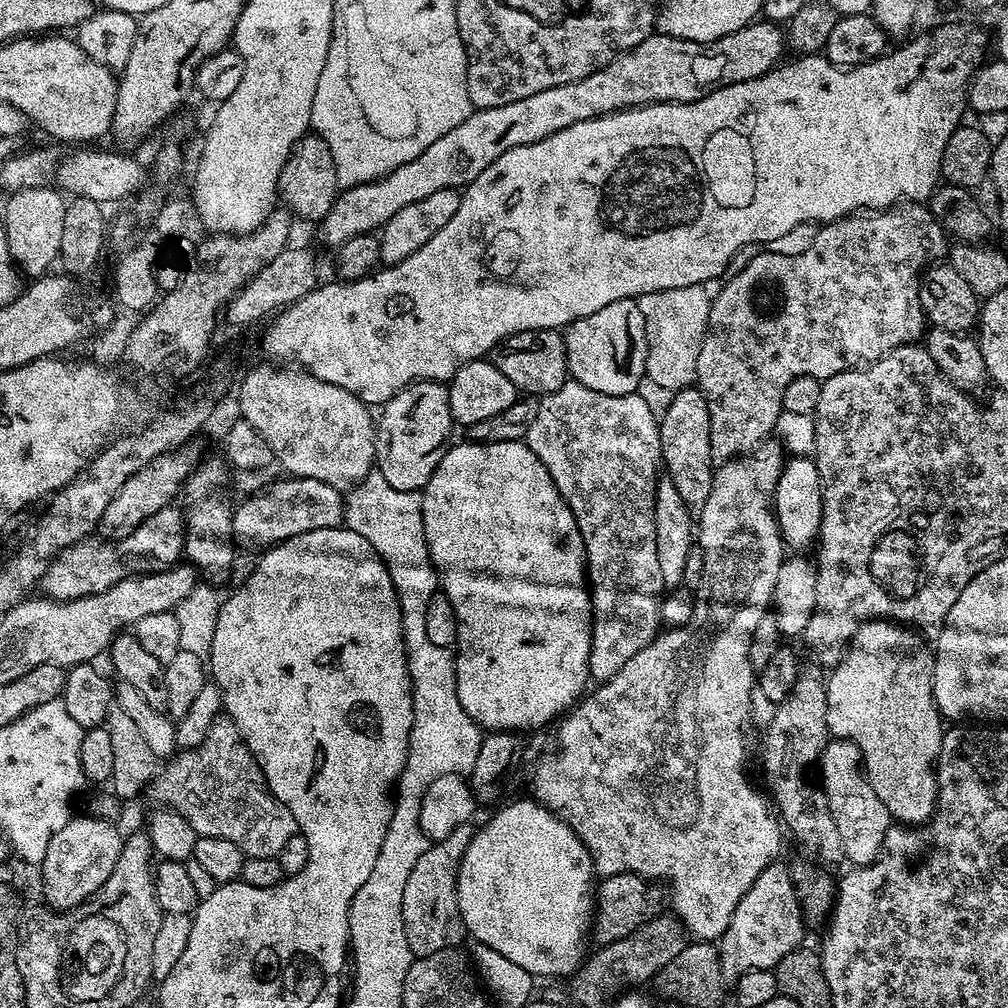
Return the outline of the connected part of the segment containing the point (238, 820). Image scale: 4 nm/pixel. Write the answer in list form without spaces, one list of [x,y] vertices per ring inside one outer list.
[[[222,714],[210,726],[210,734],[202,738],[197,748],[190,748],[173,755],[168,764],[157,771],[151,785],[150,793],[157,800],[160,808],[168,808],[172,812],[182,814],[190,826],[194,826],[197,837],[225,839],[238,846],[245,857],[276,858],[279,857],[282,846],[290,842],[290,838],[298,835],[298,827],[294,822],[291,808],[282,806],[274,798],[264,781],[260,762],[255,760],[238,730],[238,726],[227,714]]]

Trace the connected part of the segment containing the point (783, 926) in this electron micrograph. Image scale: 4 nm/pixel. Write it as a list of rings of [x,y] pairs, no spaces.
[[[777,862],[766,866],[766,870],[762,870],[762,874],[758,874],[758,878],[754,880],[754,886],[750,886],[750,890],[746,890],[746,894],[742,896],[742,902],[738,902],[738,910],[734,910],[734,918],[730,918],[730,926],[726,926],[726,930],[720,935],[718,947],[720,950],[720,965],[722,966],[722,974],[725,981],[735,982],[739,976],[754,970],[766,970],[767,968],[775,969],[778,962],[782,962],[782,958],[786,958],[786,954],[790,954],[790,950],[801,947],[804,936],[804,924],[806,925],[806,917],[800,910],[800,899],[796,893],[796,884],[792,880],[792,869],[784,862]]]

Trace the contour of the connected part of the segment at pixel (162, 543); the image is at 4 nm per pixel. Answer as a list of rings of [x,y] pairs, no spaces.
[[[169,506],[158,510],[134,534],[113,541],[89,538],[71,544],[53,560],[46,574],[40,579],[39,587],[49,600],[77,600],[83,596],[93,596],[102,590],[110,590],[118,582],[131,576],[142,576],[145,572],[161,572],[172,567],[181,559],[184,551],[184,516]]]

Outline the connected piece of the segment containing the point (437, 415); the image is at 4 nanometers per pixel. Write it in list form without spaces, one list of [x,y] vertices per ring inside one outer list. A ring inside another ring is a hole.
[[[419,380],[416,384],[408,384],[398,394],[394,394],[394,398],[386,401],[379,412],[375,421],[375,471],[380,472],[382,478],[394,486],[394,490],[420,492],[426,482],[430,482],[446,451],[448,435],[454,429],[448,384],[438,380]]]

